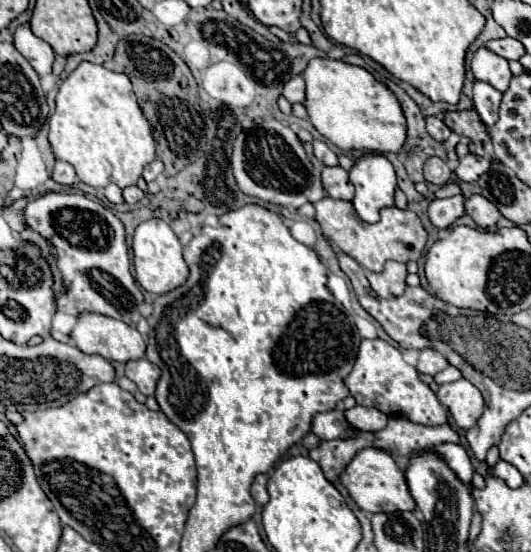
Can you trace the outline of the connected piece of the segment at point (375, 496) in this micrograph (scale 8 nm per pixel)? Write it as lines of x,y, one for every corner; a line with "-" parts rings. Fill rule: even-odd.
365,447
361,449
345,467
341,473
341,483
345,485
349,497
353,497
355,505
369,513
395,513
395,511
413,511
415,501
409,493
405,475
401,467
395,463
395,459
381,449

